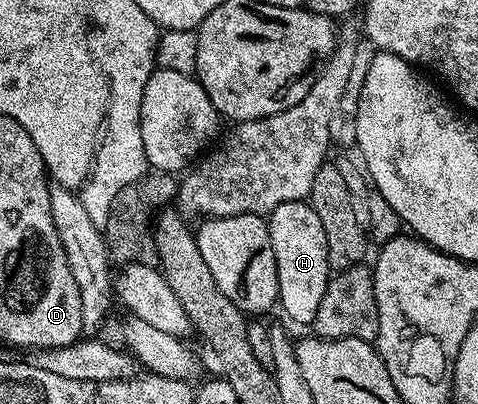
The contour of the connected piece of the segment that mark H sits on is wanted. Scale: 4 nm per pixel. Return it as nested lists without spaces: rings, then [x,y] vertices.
[[[306,201],[280,203],[268,215],[272,249],[276,251],[276,275],[278,276],[278,299],[283,309],[298,325],[313,326],[316,307],[324,299],[324,291],[330,282],[332,270],[328,263],[328,242],[324,239],[324,227],[320,224],[320,215]]]

